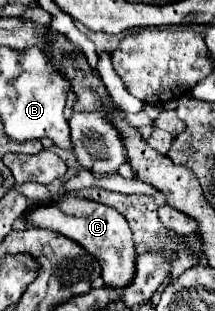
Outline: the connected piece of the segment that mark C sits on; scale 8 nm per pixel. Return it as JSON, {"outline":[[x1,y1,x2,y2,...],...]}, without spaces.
{"outline":[[74,193,60,197,58,201,46,205,46,209,34,209,28,213,28,221,32,227,44,227,54,229,80,245,88,253,94,253,102,261,102,279,108,287,124,289,134,281,136,275,136,253,134,253,134,241,130,227,126,219,116,211,96,201,86,201]]}

